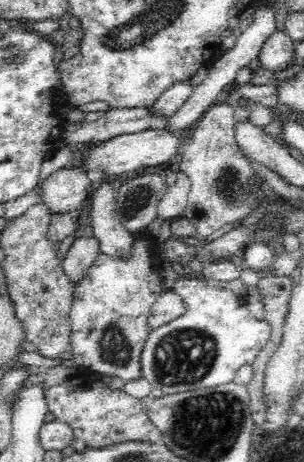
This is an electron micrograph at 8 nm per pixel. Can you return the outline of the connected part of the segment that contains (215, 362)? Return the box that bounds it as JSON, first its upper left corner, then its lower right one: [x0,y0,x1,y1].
[140,274,271,395]

